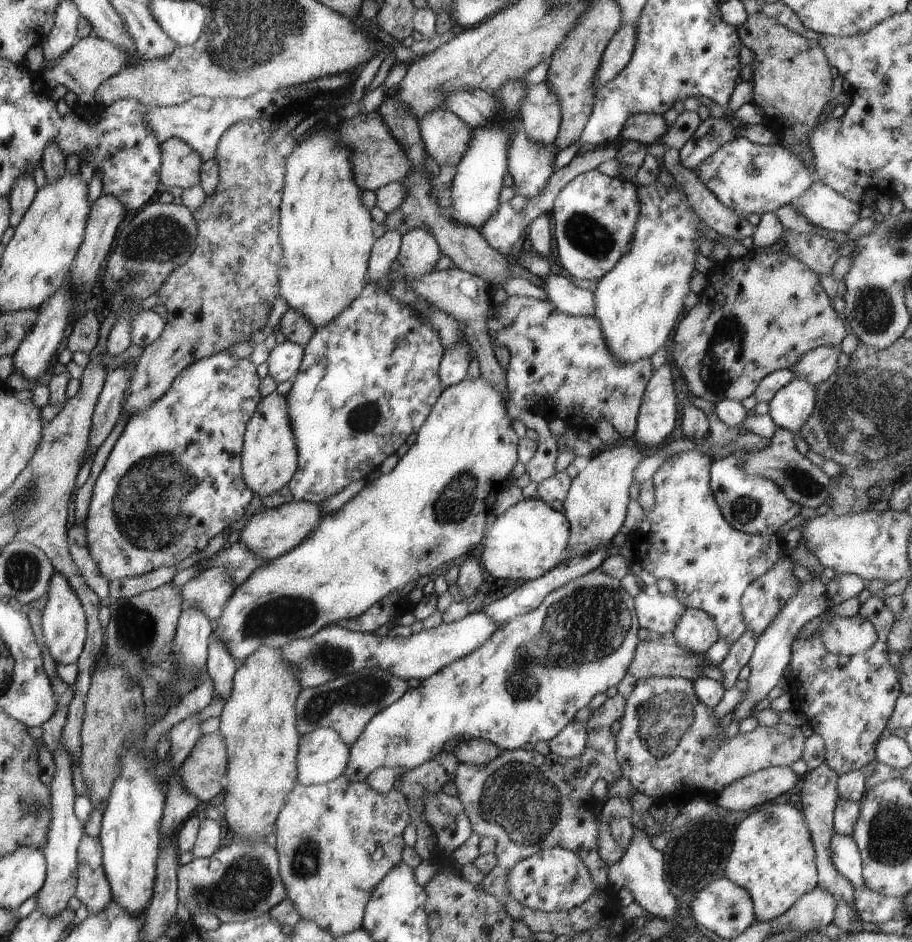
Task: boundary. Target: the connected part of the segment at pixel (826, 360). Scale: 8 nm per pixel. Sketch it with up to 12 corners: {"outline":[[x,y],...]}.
{"outline":[[840,345],[815,348],[790,370],[816,386],[838,370]]}

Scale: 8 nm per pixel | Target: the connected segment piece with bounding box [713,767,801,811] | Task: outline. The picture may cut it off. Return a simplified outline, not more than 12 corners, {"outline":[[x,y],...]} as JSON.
{"outline":[[768,767],[736,780],[713,803],[756,808],[792,790],[791,767]]}

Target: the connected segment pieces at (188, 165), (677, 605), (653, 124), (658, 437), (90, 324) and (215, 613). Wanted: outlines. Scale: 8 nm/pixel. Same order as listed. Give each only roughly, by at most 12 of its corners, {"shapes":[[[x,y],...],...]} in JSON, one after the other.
{"shapes":[[[186,141],[162,144],[162,184],[199,189],[201,154]],[[640,591],[638,624],[670,637],[685,608],[677,597]],[[636,114],[626,120],[624,141],[645,145],[669,132],[662,116]],[[672,368],[653,372],[636,438],[662,448],[678,420]],[[94,311],[72,324],[67,348],[90,353],[98,344],[101,323]],[[224,568],[181,587],[181,612],[200,608],[217,621],[236,588]]]}

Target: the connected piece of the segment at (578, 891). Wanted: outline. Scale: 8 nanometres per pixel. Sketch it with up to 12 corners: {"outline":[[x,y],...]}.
{"outline":[[577,852],[520,860],[510,894],[528,908],[569,911],[598,892]]}

